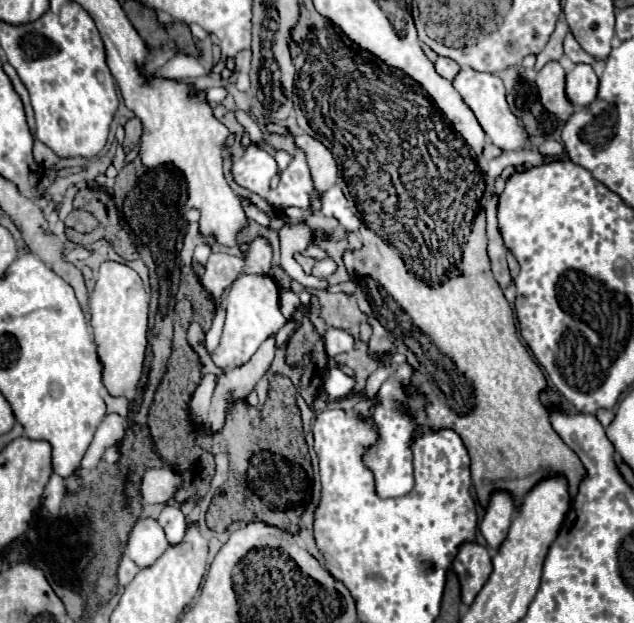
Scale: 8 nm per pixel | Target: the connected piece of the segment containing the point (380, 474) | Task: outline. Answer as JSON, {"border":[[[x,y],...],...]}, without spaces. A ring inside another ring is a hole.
{"border":[[[401,364],[397,368],[397,372],[387,378],[383,382],[383,386],[379,388],[379,396],[381,396],[381,404],[375,406],[371,410],[371,420],[375,420],[377,428],[379,428],[379,436],[381,442],[373,448],[369,448],[369,452],[365,454],[365,464],[369,468],[373,468],[375,472],[375,480],[377,480],[377,494],[381,498],[391,498],[391,496],[403,496],[413,488],[413,462],[411,462],[411,452],[409,452],[409,444],[411,444],[411,436],[415,430],[415,424],[411,424],[411,420],[403,414],[403,410],[397,410],[397,404],[413,404],[403,396],[403,386],[409,386],[409,378],[411,378],[413,368],[409,368],[409,364]]]}

